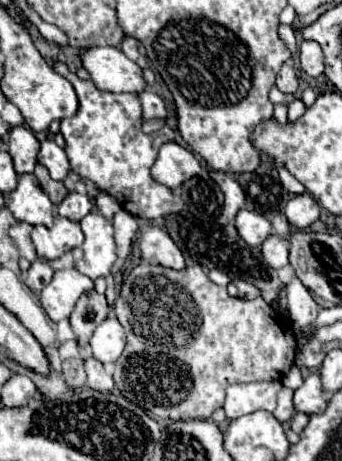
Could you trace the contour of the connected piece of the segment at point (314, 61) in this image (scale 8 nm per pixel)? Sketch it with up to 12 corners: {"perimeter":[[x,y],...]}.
{"perimeter":[[315,41],[299,47],[301,69],[309,77],[323,73],[323,53]]}

